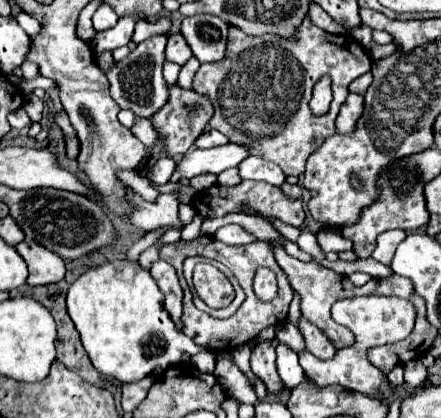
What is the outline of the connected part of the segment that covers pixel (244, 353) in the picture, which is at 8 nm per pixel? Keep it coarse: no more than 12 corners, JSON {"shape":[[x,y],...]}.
{"shape":[[250,343],[238,345],[232,351],[234,363],[244,373],[248,373],[250,379],[256,379],[256,375],[250,371],[248,365]]}

